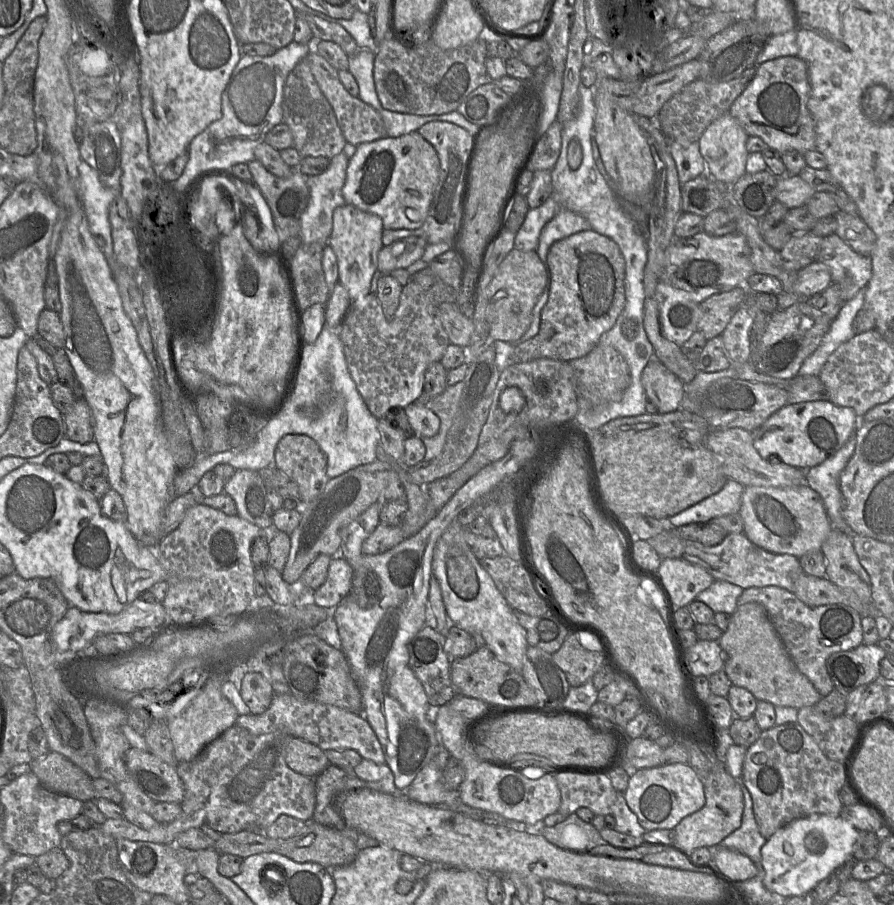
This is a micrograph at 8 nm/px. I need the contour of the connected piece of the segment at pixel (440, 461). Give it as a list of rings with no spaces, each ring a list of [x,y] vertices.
[[[490,346],[475,360],[467,360],[468,369],[463,379],[464,389],[453,423],[448,431],[446,442],[441,454],[430,462],[424,460],[414,467],[407,468],[409,480],[421,487],[425,487],[439,479],[449,476],[460,467],[474,453],[481,430],[486,423],[493,392],[499,380],[500,372],[496,367],[495,349]]]

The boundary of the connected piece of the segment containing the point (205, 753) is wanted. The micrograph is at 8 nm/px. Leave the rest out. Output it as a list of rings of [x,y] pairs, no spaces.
[[[235,724],[208,744],[193,760],[178,764],[177,773],[184,785],[184,799],[181,803],[182,813],[176,820],[160,823],[152,829],[144,830],[125,818],[107,819],[100,828],[115,840],[124,838],[131,841],[170,844],[176,841],[180,833],[201,826],[208,826],[224,834],[247,829],[265,830],[281,815],[291,816],[307,823],[313,822],[316,805],[314,779],[301,775],[288,767],[285,761],[287,738],[289,735],[279,730],[268,734],[254,735]]]

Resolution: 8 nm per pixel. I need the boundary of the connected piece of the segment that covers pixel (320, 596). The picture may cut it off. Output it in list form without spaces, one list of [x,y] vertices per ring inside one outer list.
[[[341,556],[330,561],[325,582],[314,591],[314,603],[328,610],[337,607],[352,588],[353,568]]]

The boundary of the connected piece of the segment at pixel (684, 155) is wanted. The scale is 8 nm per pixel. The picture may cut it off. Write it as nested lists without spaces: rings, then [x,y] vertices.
[[[668,137],[667,141],[681,185],[697,178],[706,171],[705,161],[699,151],[699,142],[694,142],[685,147],[679,142],[673,142]]]

